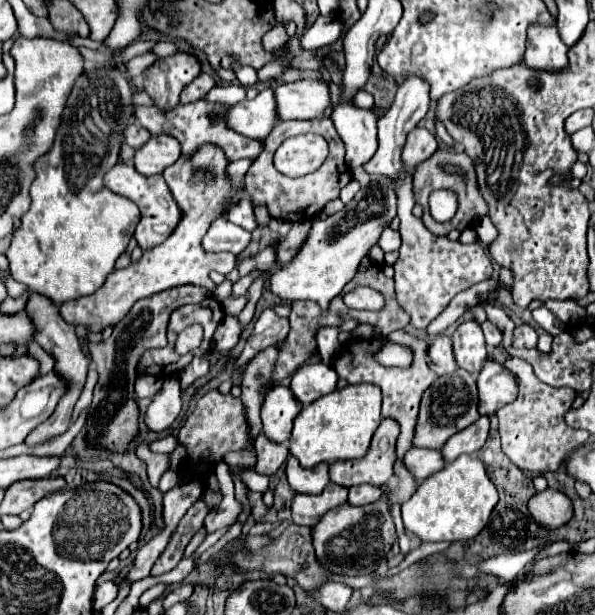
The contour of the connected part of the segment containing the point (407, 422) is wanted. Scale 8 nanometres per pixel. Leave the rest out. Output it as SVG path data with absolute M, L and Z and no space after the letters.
M394 331L392 335L388 335L388 341L406 345L414 351L414 363L408 369L398 369L398 367L382 367L380 363L376 363L372 359L374 351L384 343L386 339L350 339L350 343L346 343L348 347L342 347L342 351L338 353L338 357L334 359L334 369L340 377L344 377L350 385L358 385L358 383L372 383L376 387L382 389L382 417L390 417L396 419L400 423L400 437L398 437L398 445L396 445L396 453L398 459L402 461L402 455L410 449L410 439L414 435L414 425L416 425L416 415L418 415L418 405L420 405L420 397L422 391L426 387L430 387L430 383L434 381L434 371L430 371L428 363L426 363L426 341L416 339L404 331Z

